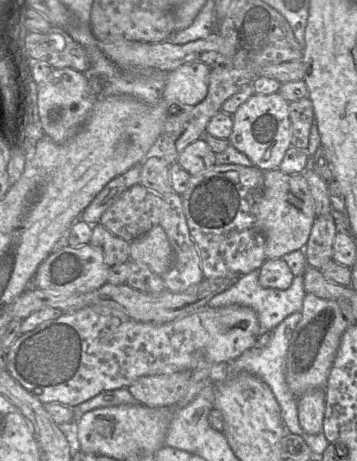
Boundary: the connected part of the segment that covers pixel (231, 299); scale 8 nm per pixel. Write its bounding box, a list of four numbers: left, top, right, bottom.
[208,270,306,332]

